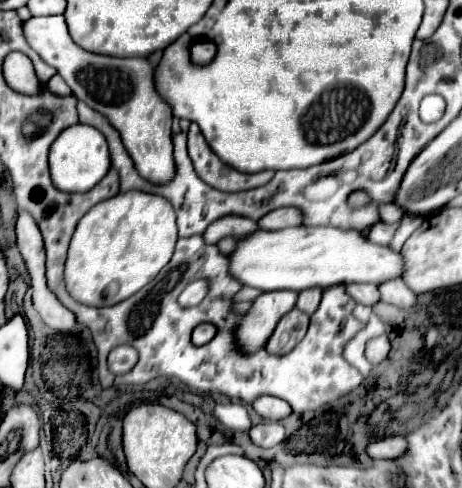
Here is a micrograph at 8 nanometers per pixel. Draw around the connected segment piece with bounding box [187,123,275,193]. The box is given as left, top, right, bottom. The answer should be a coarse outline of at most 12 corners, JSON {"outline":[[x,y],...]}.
{"outline":[[191,123],[189,157],[197,175],[227,193],[269,183],[275,171],[237,173]]}

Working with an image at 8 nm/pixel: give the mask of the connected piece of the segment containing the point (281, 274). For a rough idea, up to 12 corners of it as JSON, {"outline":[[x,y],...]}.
{"outline":[[335,227],[257,229],[229,273],[273,291],[403,279],[401,253]]}

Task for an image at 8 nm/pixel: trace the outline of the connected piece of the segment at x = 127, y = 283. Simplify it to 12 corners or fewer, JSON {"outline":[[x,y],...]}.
{"outline":[[117,193],[65,263],[83,305],[117,305],[171,261],[175,211]]}

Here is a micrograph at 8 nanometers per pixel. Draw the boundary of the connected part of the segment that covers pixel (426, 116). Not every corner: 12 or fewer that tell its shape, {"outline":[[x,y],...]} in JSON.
{"outline":[[427,95],[419,109],[421,121],[435,123],[445,113],[439,95]]}

